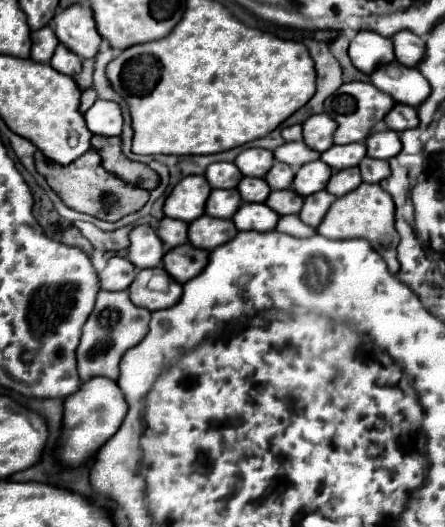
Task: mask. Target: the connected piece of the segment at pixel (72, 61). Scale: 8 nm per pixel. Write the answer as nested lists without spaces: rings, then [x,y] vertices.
[[[58,45],[56,51],[54,51],[54,57],[50,59],[50,65],[62,73],[62,75],[68,75],[68,77],[76,77],[80,71],[82,71],[82,61],[80,57],[76,57],[76,53],[64,49],[64,45]]]

